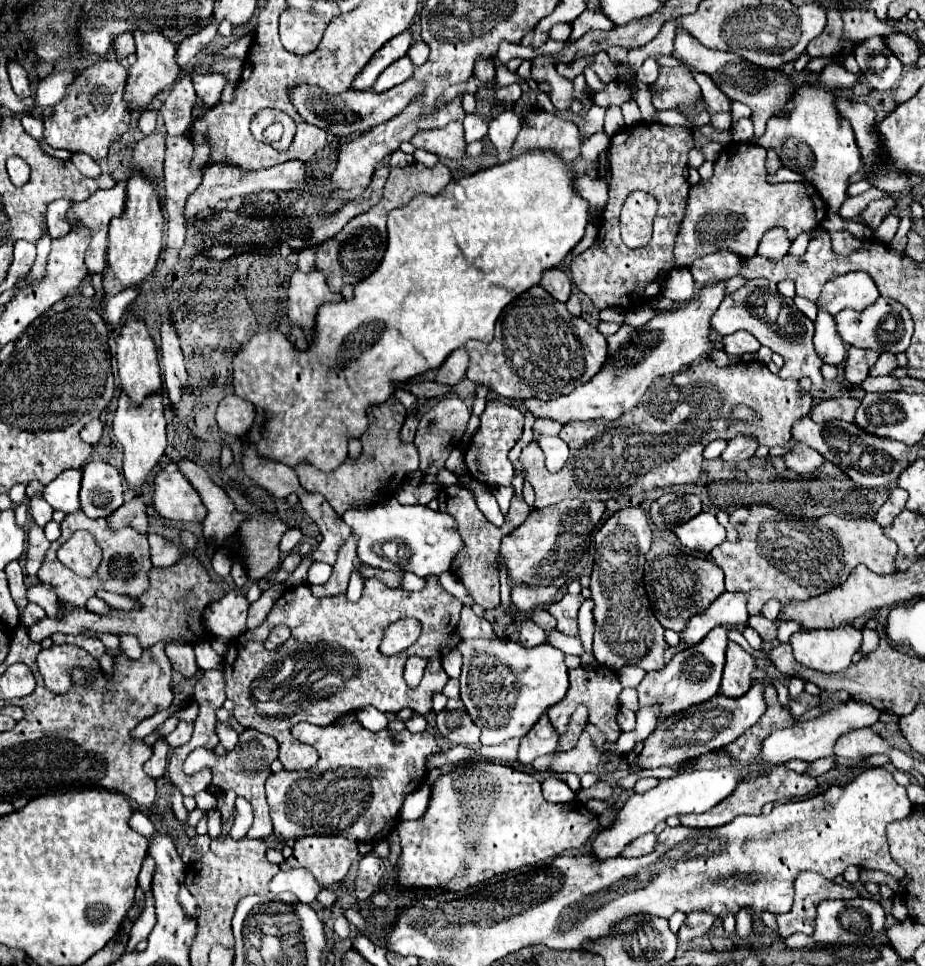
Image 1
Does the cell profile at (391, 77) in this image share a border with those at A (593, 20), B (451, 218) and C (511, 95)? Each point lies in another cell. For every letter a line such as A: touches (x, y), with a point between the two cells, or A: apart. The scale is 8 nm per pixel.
A: apart
B: apart
C: apart

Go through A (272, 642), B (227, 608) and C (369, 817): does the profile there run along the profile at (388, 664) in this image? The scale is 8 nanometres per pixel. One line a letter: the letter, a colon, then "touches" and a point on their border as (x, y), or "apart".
A: touches (282, 643)
B: touches (238, 636)
C: touches (307, 743)

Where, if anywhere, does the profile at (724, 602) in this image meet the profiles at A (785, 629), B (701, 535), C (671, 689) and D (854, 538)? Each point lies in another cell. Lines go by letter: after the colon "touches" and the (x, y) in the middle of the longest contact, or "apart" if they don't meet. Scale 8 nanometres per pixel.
A: apart
B: apart
C: touches (709, 633)
D: touches (747, 598)

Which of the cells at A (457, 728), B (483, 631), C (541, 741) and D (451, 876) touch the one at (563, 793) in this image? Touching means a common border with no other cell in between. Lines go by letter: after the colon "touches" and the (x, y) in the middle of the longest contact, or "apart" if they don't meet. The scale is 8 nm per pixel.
A: apart
B: apart
C: apart
D: touches (553, 802)

